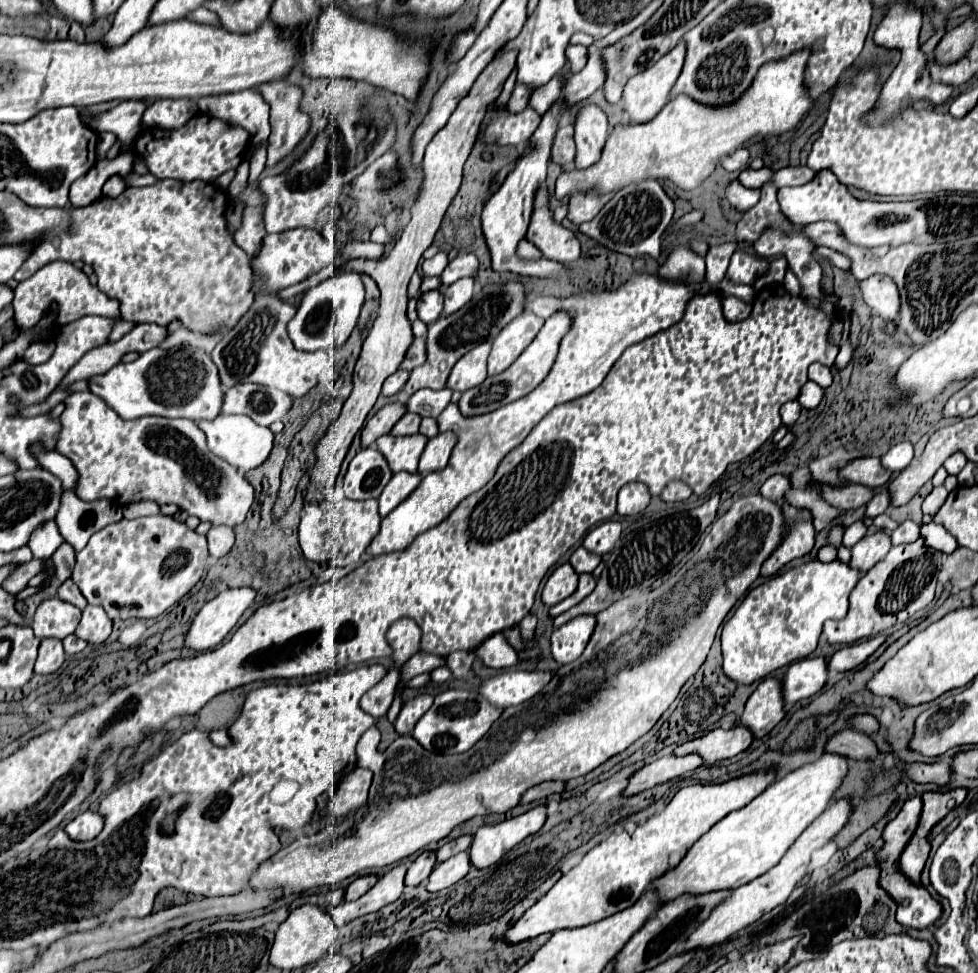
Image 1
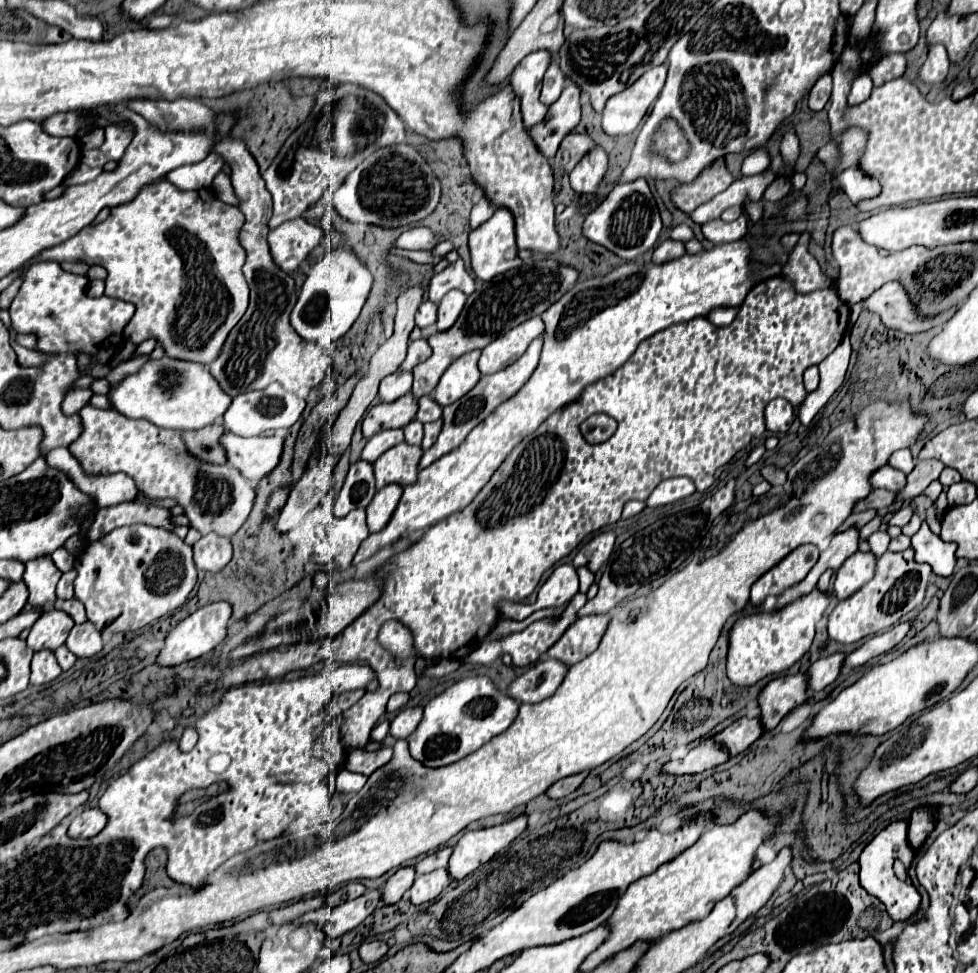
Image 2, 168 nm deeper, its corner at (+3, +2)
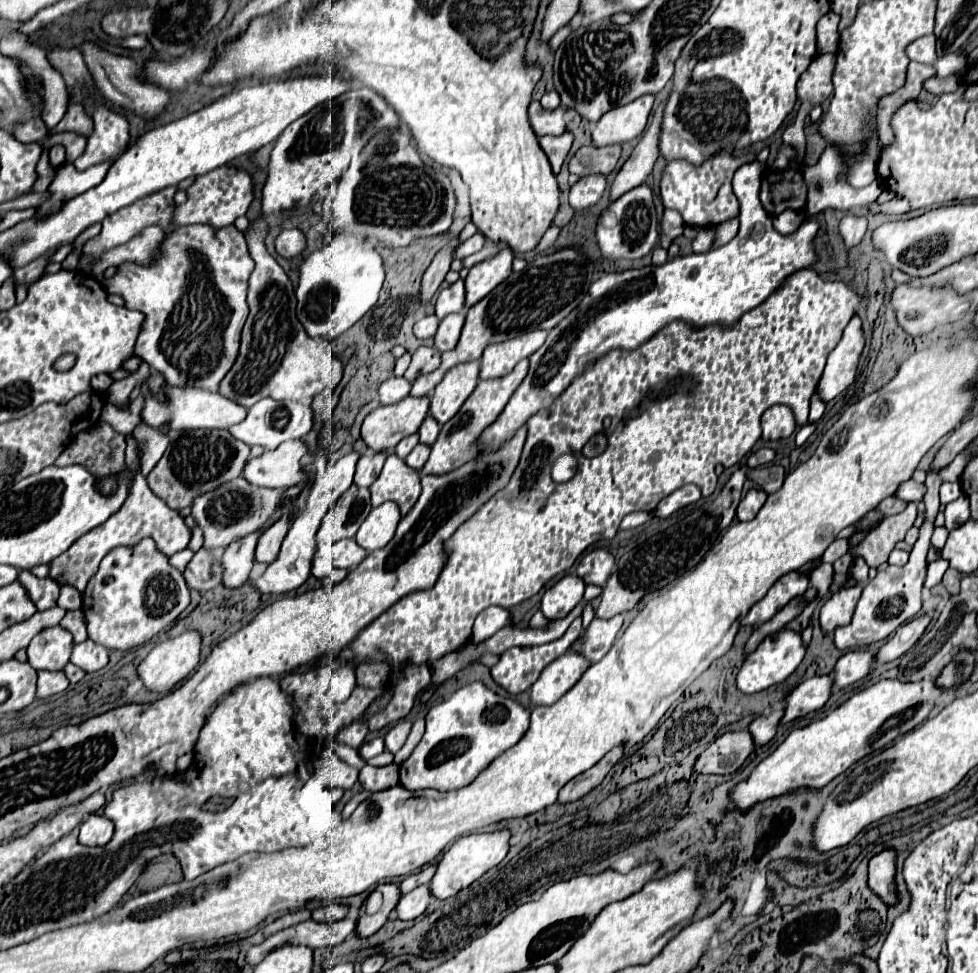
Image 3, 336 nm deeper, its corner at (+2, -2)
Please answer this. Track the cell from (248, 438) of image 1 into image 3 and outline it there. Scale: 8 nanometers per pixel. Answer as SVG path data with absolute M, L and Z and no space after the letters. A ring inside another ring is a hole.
M285 441L281 443L281 447L277 447L277 451L265 451L261 457L249 459L249 463L245 465L243 477L257 487L291 487L297 483L305 483L307 473L303 471L303 465L301 465L301 459L305 455L307 455L305 441Z

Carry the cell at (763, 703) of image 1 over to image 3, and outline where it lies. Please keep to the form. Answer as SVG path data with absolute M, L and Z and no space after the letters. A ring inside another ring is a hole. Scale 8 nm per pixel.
M831 675L813 677L797 685L787 697L787 709L781 723L791 723L793 719L799 719L811 711L821 709L831 697L831 687L833 687Z

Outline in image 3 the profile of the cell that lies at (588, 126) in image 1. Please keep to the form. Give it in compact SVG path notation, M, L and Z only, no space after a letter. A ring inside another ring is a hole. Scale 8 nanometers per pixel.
M589 175L589 177L581 177L573 187L571 187L571 195L569 195L569 203L575 211L581 209L589 209L593 207L601 195L605 191L605 177L603 175Z

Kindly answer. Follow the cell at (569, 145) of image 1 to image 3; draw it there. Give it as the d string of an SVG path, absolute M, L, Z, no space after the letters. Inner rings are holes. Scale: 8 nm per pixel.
M609 145L609 147L581 147L569 161L569 171L585 177L585 175L593 175L593 173L601 173L601 175L609 175L621 155L621 145Z

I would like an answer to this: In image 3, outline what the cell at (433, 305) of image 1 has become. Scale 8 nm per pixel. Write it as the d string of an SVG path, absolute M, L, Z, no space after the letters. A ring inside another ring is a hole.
M425 315L423 319L419 319L419 321L415 323L415 337L417 337L417 339L435 337L437 325L439 325L439 319L437 319L435 315Z

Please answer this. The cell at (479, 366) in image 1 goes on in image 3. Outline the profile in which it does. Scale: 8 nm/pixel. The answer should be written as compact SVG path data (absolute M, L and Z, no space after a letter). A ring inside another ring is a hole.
M479 361L451 367L431 395L429 409L431 417L439 425L447 423L461 409L461 405L473 393L477 383L479 383Z

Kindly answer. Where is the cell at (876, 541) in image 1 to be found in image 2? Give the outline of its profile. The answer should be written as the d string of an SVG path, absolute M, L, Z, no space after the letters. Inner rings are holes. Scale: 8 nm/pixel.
M856 551L838 569L836 581L834 581L834 595L838 599L850 597L862 585L866 585L874 577L874 573L876 573L876 557L874 557L874 553L872 551L868 551L868 553Z

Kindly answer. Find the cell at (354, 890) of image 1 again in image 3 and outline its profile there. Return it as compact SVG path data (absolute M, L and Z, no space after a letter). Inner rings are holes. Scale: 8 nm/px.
M329 903L325 907L319 907L313 911L311 919L317 921L317 923L333 923L333 921L339 921L347 915L347 907L345 905L339 905L339 903Z

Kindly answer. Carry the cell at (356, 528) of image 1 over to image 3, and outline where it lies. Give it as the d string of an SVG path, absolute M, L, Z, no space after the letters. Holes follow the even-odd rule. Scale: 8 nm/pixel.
M347 539L347 541L341 541L341 543L335 543L333 545L333 567L337 569L351 569L351 567L357 567L363 559L365 559L367 551L363 551L355 539Z

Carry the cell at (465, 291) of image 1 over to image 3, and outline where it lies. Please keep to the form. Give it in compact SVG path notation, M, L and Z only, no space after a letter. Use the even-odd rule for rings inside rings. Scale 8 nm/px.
M451 313L451 315L447 315L439 323L439 329L437 329L437 335L435 335L435 349L439 353L445 353L445 351L455 349L455 345L459 341L459 335L461 335L463 321L465 321L465 315Z

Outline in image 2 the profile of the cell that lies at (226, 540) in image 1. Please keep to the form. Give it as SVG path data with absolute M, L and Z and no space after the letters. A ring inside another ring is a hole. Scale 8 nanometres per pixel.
M216 533L204 535L194 543L194 561L198 569L204 571L220 571L232 557L232 543L228 537L220 537Z

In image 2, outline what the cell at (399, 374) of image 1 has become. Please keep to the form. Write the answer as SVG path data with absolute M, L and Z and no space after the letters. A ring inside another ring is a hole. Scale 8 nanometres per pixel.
M396 371L380 381L380 399L382 401L396 401L398 397L406 395L412 387L412 373L406 371Z

